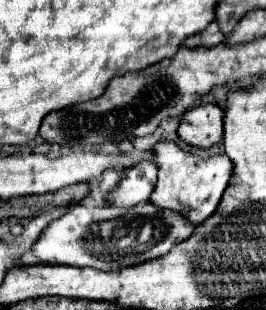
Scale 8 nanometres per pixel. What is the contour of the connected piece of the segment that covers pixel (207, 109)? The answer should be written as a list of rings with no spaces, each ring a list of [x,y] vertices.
[[[197,105],[181,115],[177,135],[193,147],[211,147],[223,139],[223,111],[217,105]]]

